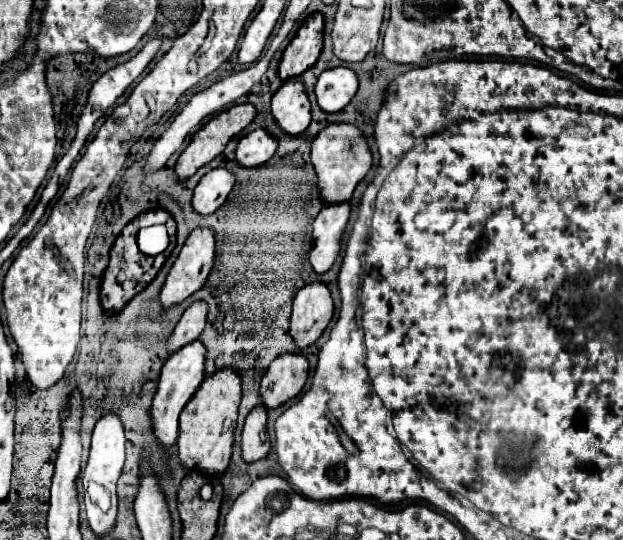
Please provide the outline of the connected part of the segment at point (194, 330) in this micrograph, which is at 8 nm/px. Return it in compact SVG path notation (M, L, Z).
M195 302L185 310L183 318L179 320L173 334L167 340L167 356L171 356L173 352L181 350L183 346L187 346L199 338L201 330L205 328L205 316L207 316L205 302Z

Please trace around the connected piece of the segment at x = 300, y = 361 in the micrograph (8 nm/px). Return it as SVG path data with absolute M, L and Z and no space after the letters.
M281 354L267 368L261 380L261 400L265 408L277 408L295 398L307 382L307 358L301 354Z

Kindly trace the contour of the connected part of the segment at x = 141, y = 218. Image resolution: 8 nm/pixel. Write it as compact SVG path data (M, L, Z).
M149 210L149 212L139 214L135 220L131 220L131 222L123 228L123 232L119 234L119 238L115 240L113 248L117 246L119 250L111 250L109 266L107 266L107 270L105 270L103 276L101 276L101 306L103 306L103 310L105 310L107 316L119 314L135 294L139 294L141 290L145 290L145 288L151 284L151 280L157 276L157 272L159 272L161 266L165 264L167 254L147 256L147 254L141 254L141 250L131 250L131 248L137 248L137 232L139 232L141 228L155 226L155 224L165 224L165 226L167 226L169 240L171 240L171 248L175 248L175 220L171 218L169 212L165 212L165 210Z

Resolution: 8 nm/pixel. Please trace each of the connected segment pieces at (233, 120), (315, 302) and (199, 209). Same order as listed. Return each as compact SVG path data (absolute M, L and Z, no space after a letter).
M253 104L231 106L219 116L211 118L191 140L191 144L183 150L175 164L175 174L179 182L185 182L193 176L201 166L211 162L215 156L223 152L227 142L239 134L243 128L251 124L257 110Z
M313 282L303 286L295 300L289 320L289 336L297 348L307 348L319 340L333 316L331 292L325 284Z
M215 168L207 172L193 190L193 210L197 214L213 214L229 196L233 184L235 176L225 168Z

